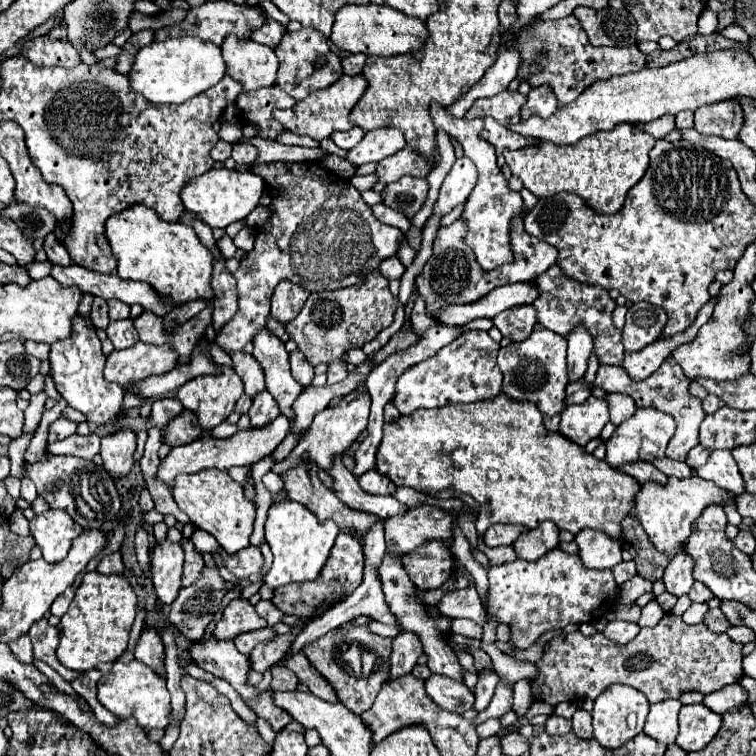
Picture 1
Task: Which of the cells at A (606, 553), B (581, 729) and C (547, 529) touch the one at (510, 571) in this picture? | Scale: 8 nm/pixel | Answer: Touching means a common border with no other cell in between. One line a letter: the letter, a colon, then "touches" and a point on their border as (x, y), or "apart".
A: touches (591, 568)
B: apart
C: touches (537, 558)

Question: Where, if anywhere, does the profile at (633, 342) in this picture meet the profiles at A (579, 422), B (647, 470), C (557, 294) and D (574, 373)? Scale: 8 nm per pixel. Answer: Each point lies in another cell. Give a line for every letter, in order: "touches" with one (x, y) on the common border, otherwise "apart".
A: apart
B: apart
C: touches (621, 340)
D: apart

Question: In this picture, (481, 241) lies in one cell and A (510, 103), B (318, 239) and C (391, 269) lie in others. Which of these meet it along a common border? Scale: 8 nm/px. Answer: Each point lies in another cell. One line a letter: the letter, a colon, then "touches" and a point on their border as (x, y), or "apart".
A: touches (472, 119)
B: apart
C: apart

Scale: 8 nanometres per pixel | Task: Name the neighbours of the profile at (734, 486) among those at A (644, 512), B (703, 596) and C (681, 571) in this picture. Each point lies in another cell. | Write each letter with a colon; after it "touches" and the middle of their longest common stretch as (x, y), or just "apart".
A: touches (717, 486)
B: apart
C: apart

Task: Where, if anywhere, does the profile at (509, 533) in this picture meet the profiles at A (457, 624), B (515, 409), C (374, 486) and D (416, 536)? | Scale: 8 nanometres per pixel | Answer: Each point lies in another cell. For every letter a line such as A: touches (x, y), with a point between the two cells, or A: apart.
A: apart
B: touches (506, 523)
C: apart
D: apart

